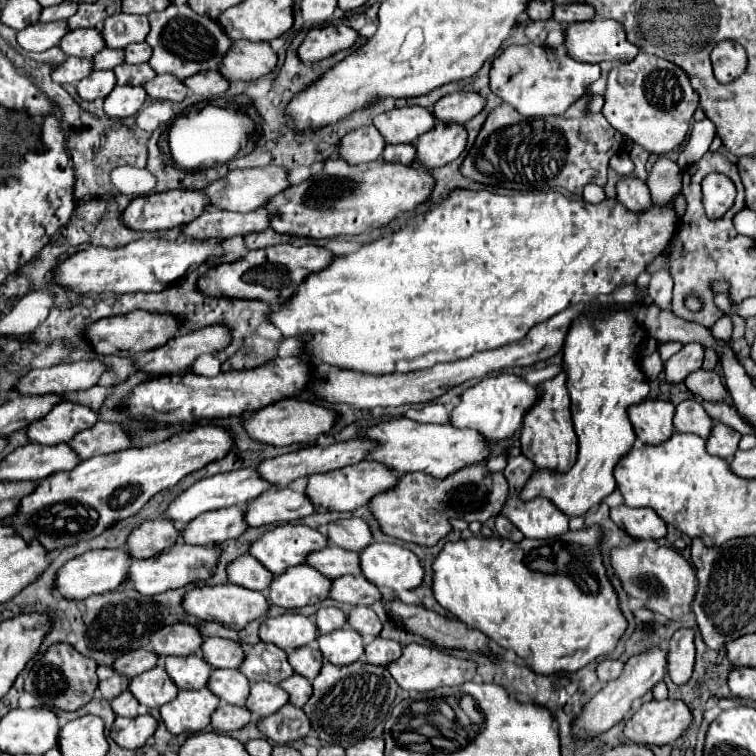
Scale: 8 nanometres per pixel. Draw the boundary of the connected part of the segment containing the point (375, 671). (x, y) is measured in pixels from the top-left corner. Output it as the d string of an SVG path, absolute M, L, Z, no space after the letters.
M359 659L357 663L351 663L347 667L325 661L319 677L315 677L313 681L313 695L303 711L311 719L311 725L319 739L351 747L359 739L369 737L373 729L383 723L389 709L393 707L397 689L399 685L385 667L365 663L365 659Z

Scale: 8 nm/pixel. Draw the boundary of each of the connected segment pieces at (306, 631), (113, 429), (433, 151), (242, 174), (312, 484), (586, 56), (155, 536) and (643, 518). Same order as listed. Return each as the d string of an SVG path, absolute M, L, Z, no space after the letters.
M287 613L275 619L265 619L259 629L261 641L269 641L283 651L293 651L303 645L309 645L311 641L317 639L317 625L305 617L305 615L295 615Z
M95 423L91 429L75 435L69 445L81 459L91 459L133 447L133 435L121 423Z
M437 121L429 133L417 141L417 159L427 169L443 167L455 161L467 147L467 129L461 123Z
M269 165L269 167L255 167L255 169L235 169L227 177L217 179L209 187L205 187L205 193L207 193L213 207L249 213L249 211L255 211L259 207L265 207L271 201L271 197L283 193L289 187L291 187L291 183L289 183L287 169Z
M365 459L357 465L347 465L343 469L335 469L329 473L311 475L309 485L307 485L307 495L311 495L311 501L315 501L315 505L319 505L319 511L325 511L325 509L327 511L353 511L353 509L367 505L375 495L389 491L395 483L399 483L399 477L395 477L395 473L387 465Z
M591 19L581 23L571 23L565 29L565 45L581 63L601 63L619 61L627 63L637 57L639 49L627 41L623 25L611 19Z
M171 519L145 521L131 533L127 549L135 559L149 559L155 553L161 553L163 549L175 545L179 537L181 529Z
M621 505L611 509L611 519L633 539L657 541L667 537L667 525L657 517L653 509L631 509L627 505Z

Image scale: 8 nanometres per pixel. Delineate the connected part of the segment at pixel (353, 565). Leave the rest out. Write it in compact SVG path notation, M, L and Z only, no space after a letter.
M329 545L321 553L311 553L307 557L307 563L325 573L331 579L343 577L343 575L359 575L361 573L361 557L355 551L347 551L335 545Z

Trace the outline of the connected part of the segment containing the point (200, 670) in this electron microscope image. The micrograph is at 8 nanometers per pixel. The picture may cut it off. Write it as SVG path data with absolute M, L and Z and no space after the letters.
M199 655L189 657L165 657L165 669L179 689L203 689L213 671L211 665Z

